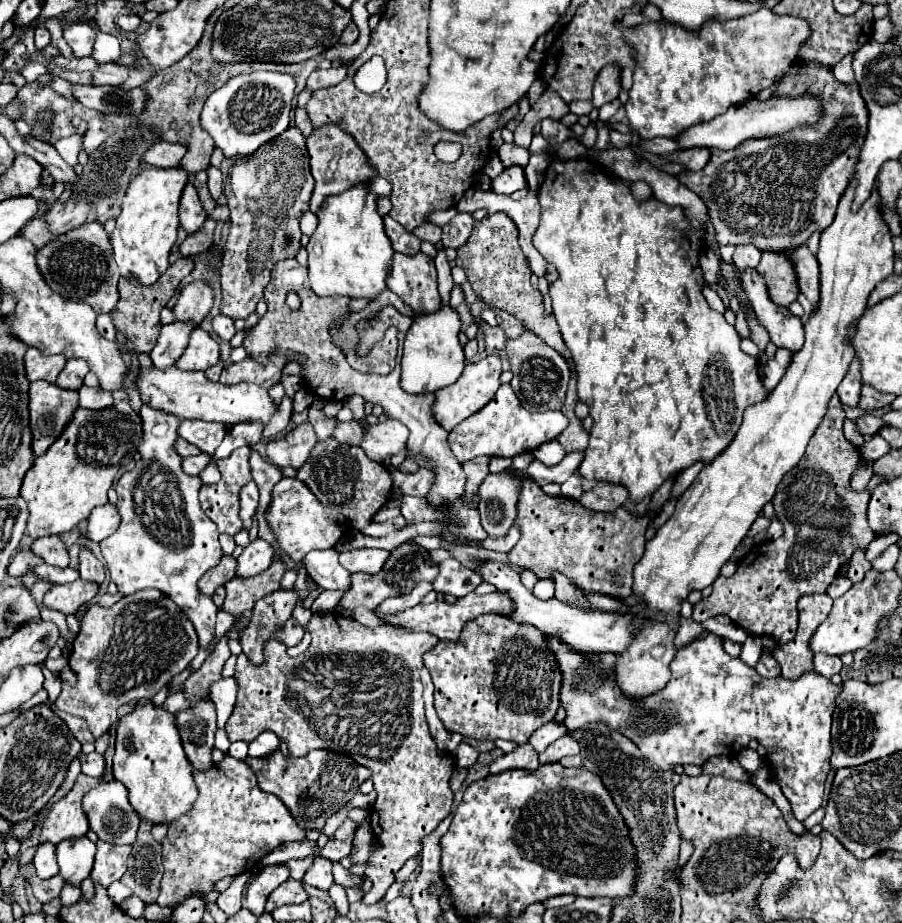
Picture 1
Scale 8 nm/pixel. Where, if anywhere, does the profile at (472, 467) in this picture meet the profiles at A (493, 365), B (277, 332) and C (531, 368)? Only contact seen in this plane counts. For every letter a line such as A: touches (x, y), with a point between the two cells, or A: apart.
A: apart
B: touches (464, 488)
C: apart

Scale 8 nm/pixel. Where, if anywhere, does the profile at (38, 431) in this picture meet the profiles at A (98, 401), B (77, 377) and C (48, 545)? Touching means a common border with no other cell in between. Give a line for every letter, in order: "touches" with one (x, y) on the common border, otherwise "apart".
A: touches (77, 398)
B: touches (66, 389)
C: apart

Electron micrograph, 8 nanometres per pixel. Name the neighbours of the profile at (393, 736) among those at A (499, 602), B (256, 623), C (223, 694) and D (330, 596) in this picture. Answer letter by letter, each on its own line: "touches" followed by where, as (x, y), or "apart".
A: touches (411, 631)
B: touches (263, 655)
C: touches (235, 700)
D: touches (323, 612)

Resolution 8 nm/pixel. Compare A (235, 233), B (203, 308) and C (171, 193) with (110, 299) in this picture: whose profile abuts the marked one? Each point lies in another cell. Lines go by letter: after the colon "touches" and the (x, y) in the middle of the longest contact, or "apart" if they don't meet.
A: apart
B: apart
C: touches (111, 249)

